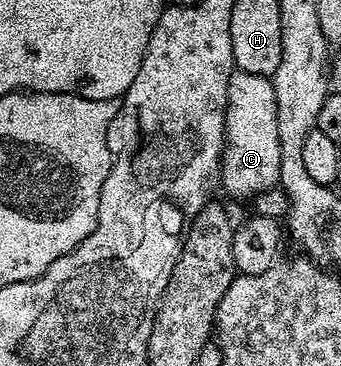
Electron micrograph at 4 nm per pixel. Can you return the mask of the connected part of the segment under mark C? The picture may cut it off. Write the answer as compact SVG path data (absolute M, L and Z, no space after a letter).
M236 72L232 76L232 80L228 84L228 104L226 105L226 146L222 150L222 173L220 175L221 189L226 189L234 198L245 198L251 200L258 193L272 189L278 186L278 177L280 176L280 135L276 132L276 92L274 84L270 78L264 76L256 76L255 74L244 74Z

